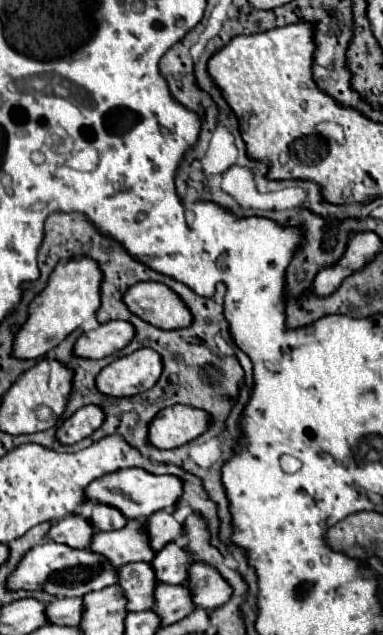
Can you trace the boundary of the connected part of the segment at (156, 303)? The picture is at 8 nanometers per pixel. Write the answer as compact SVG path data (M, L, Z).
M134 284L126 290L122 302L132 314L162 330L186 328L192 322L192 314L184 308L184 302L164 284Z

